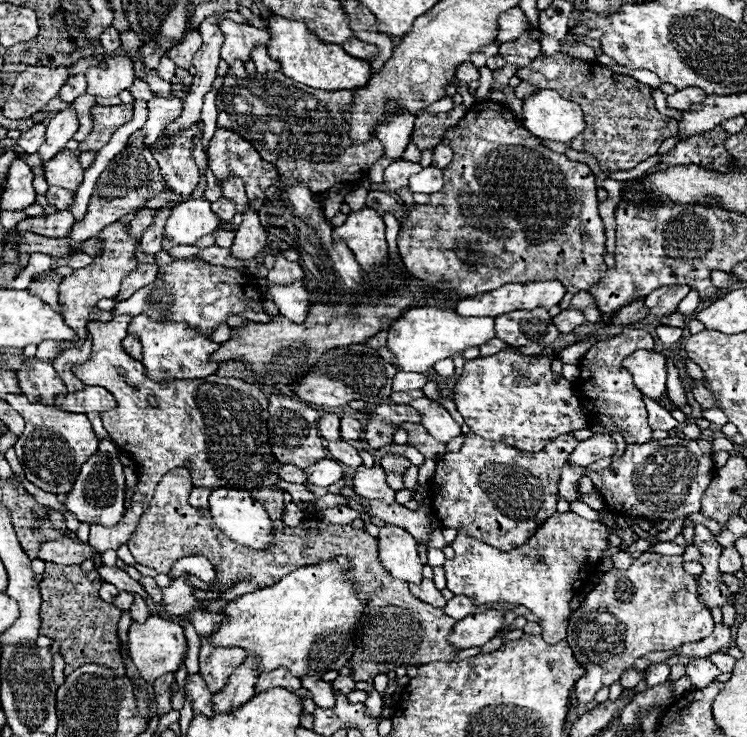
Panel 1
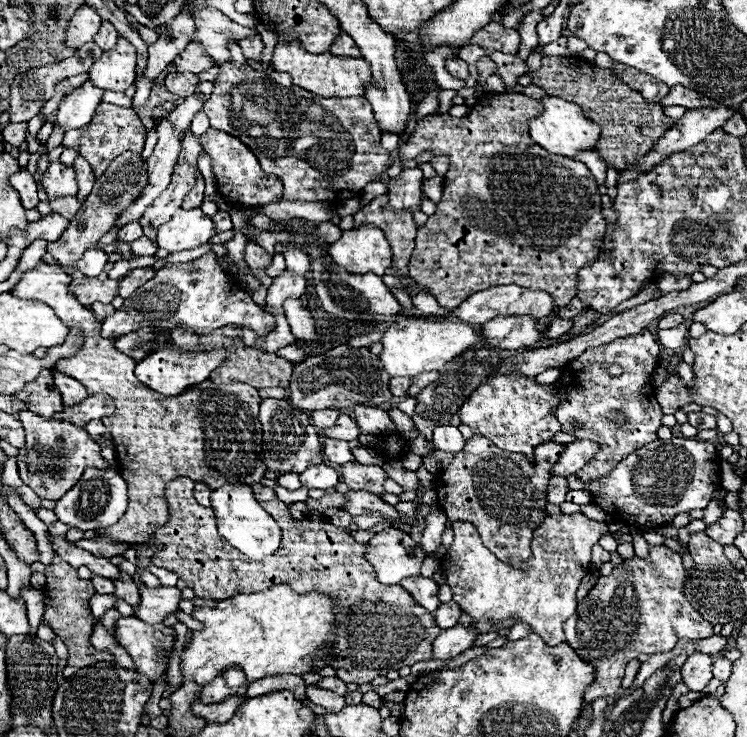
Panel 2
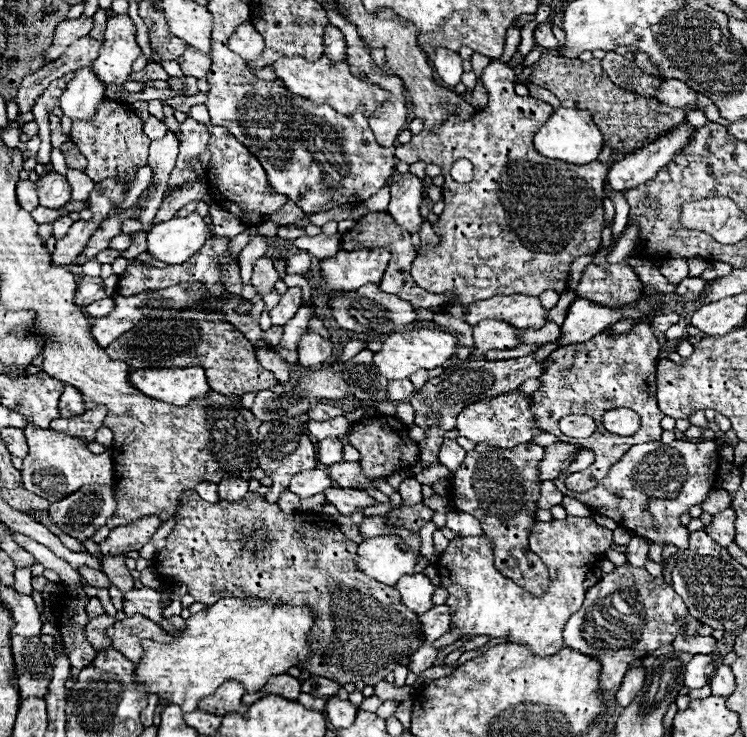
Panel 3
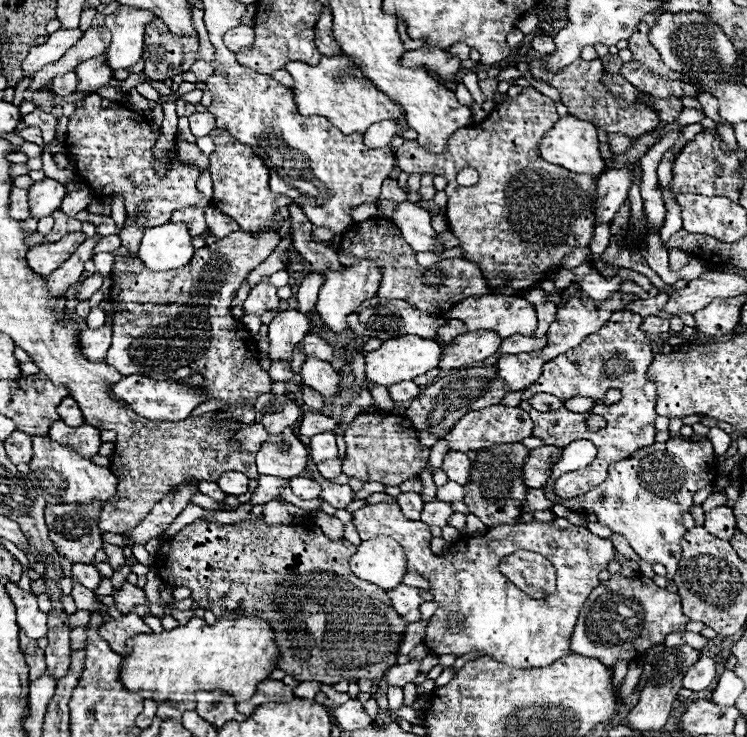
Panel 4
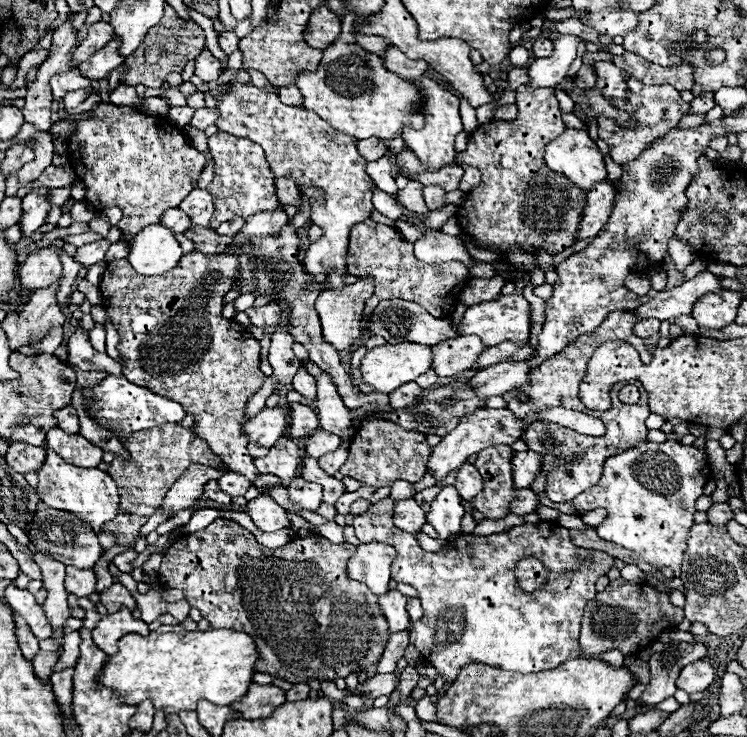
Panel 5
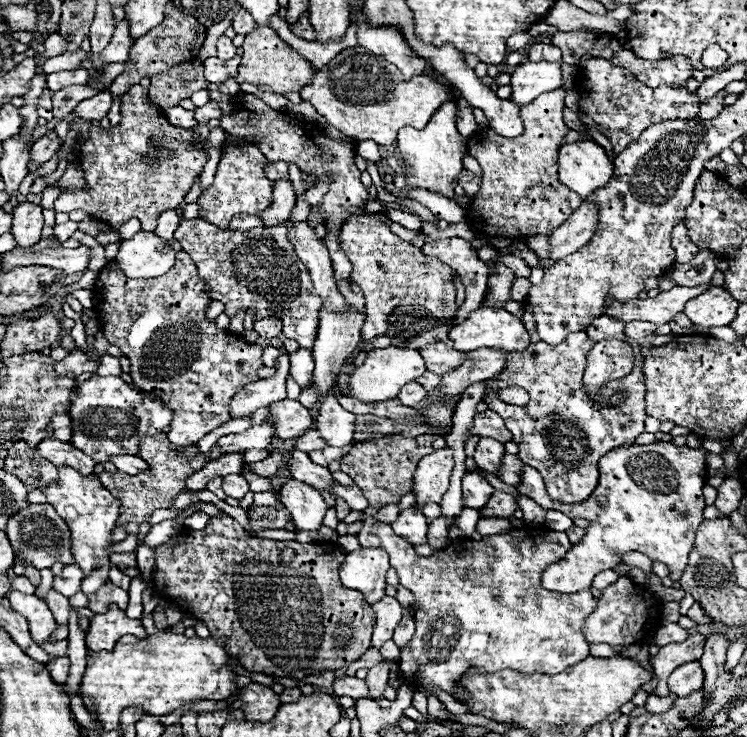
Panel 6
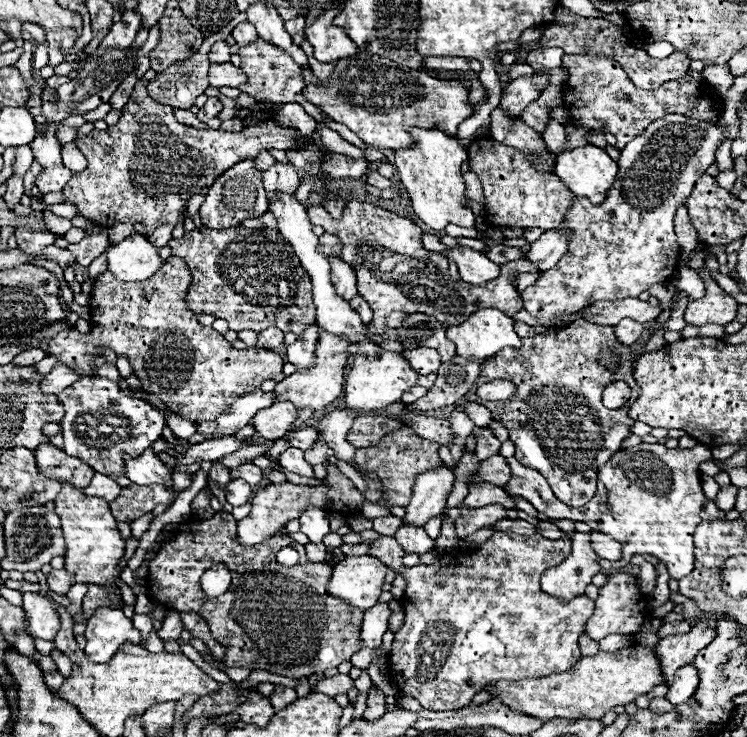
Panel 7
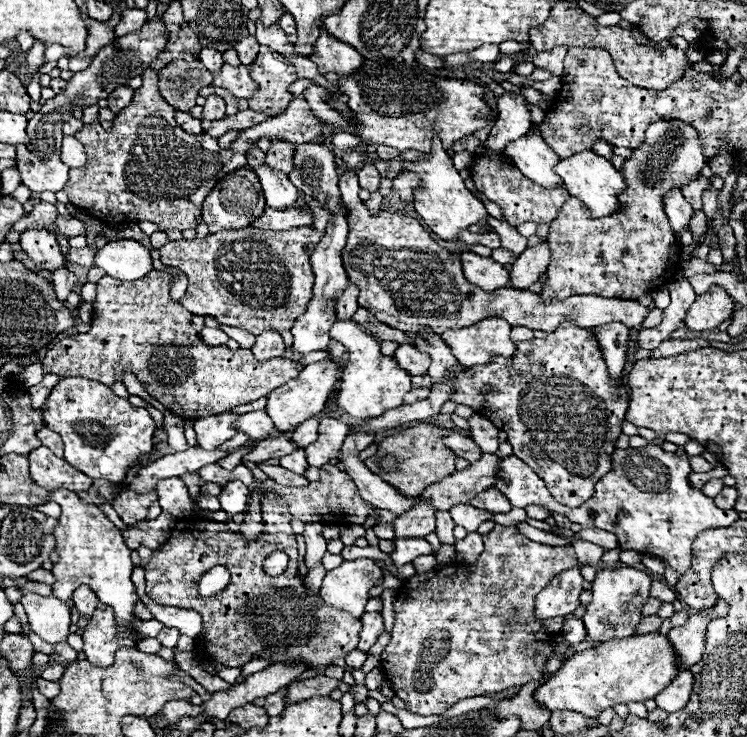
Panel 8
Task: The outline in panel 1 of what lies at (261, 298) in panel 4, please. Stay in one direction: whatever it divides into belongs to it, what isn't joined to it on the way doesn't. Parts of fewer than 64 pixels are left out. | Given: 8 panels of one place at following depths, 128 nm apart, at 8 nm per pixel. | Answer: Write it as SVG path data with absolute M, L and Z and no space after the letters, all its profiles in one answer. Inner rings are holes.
M250 208L244 212L244 222L236 232L232 254L240 260L252 260L266 246L266 240L268 240L268 232L260 226L258 214Z

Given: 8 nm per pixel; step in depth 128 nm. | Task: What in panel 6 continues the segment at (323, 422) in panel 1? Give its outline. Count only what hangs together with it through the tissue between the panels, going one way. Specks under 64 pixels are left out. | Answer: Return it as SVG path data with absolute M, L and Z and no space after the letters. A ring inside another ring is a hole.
M298 348L290 354L290 374L300 386L306 386L310 382L310 376L314 372L314 356L308 348Z

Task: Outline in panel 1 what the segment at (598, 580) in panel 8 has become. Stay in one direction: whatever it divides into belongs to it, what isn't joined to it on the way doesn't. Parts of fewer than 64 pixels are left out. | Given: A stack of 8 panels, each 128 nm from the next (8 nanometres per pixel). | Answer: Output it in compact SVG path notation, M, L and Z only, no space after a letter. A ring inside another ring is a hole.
M644 552L636 558L628 570L612 568L608 570L598 586L588 594L578 610L568 618L568 636L566 642L574 650L576 660L586 668L586 674L576 682L574 694L578 702L592 702L596 692L602 686L612 686L622 678L622 674L634 664L636 658L646 656L648 652L674 650L684 642L698 642L712 634L714 622L710 612L698 602L696 578L686 574L682 568L682 556L664 556L654 552Z

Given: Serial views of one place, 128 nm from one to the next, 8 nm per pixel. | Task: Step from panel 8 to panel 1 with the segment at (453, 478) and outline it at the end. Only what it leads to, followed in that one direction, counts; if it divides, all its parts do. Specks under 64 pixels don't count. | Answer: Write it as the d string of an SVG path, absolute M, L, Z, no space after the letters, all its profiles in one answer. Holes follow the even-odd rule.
M594 434L592 438L578 442L578 446L574 448L574 452L568 458L568 464L578 466L578 468L586 468L596 460L614 454L614 450L616 450L616 444L614 444L612 436Z

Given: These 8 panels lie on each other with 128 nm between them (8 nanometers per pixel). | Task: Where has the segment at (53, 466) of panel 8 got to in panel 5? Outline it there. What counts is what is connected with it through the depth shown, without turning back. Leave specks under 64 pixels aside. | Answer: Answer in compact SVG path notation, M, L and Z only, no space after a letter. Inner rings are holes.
M50 428L50 432L46 434L44 448L54 450L58 456L62 456L62 460L66 460L68 464L80 466L80 468L98 466L104 454L100 448L90 444L80 434L70 436L70 434L64 434L60 428Z

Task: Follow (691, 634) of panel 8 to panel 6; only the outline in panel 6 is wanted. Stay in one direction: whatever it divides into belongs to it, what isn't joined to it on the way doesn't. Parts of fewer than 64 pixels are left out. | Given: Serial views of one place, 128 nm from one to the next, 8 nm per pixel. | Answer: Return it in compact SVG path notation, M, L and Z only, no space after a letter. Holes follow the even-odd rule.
M692 634L684 642L674 642L674 644L662 646L660 652L650 658L650 662L654 666L654 678L658 680L658 688L654 690L654 694L658 694L658 696L668 696L670 694L668 692L670 674L686 662L700 660L704 640L706 638L702 634Z

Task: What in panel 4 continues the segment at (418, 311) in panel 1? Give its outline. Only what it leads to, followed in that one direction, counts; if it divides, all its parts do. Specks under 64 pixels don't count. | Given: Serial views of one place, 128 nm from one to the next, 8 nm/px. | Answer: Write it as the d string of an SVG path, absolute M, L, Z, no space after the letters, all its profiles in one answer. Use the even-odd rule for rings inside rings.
M402 336L394 340L386 340L378 350L366 353L366 378L380 386L392 386L404 380L414 380L416 376L426 374L428 370L438 366L442 346L436 340L422 340L418 336Z

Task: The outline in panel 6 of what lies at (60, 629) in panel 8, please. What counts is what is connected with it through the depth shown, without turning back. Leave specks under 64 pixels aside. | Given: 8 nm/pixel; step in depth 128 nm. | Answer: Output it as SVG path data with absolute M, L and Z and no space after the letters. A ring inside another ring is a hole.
M10 590L8 592L8 600L12 604L12 608L16 612L22 612L22 616L26 616L26 620L30 622L30 634L34 642L44 642L54 630L56 630L56 622L54 616L48 608L48 604L38 598L36 594L22 594L18 590Z

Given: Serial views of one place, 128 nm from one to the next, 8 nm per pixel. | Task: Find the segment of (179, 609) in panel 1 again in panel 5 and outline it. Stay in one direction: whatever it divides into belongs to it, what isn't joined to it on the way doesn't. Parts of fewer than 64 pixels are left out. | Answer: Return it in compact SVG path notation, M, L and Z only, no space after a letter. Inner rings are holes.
M114 582L110 588L106 588L106 590L100 592L100 604L106 606L106 610L108 610L110 614L116 612L116 610L120 610L122 606L128 608L128 610L134 610L134 608L136 608L136 600L134 600L134 598L130 596L130 592L128 592L122 584L118 584L118 582Z

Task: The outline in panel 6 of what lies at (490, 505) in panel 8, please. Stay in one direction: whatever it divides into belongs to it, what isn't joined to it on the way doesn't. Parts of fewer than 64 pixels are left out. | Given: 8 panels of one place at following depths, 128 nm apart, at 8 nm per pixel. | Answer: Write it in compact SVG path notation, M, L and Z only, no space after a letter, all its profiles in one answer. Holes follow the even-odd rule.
M468 472L462 480L462 506L480 510L486 506L494 488L476 472ZM438 518L436 522L432 522L428 526L428 544L436 550L444 548L448 544L448 536L446 536L446 530L448 530L448 522Z

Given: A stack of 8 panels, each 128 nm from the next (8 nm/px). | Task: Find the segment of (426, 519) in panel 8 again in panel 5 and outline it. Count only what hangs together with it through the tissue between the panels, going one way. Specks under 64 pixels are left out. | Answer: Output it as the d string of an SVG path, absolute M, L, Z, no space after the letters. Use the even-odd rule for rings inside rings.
M478 408L476 412L464 416L460 420L460 424L442 438L442 442L438 446L434 446L434 452L430 454L428 462L426 462L426 470L434 476L436 486L444 484L444 478L460 468L468 456L480 452L480 448L488 448L494 444L512 444L520 438L522 428L526 428L528 420L518 420L514 414L510 414L506 408Z

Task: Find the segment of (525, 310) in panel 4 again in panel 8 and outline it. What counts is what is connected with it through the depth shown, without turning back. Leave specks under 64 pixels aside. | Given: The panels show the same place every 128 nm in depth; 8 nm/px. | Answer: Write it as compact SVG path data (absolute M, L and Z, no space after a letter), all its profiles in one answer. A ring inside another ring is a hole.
M500 318L482 320L470 328L446 330L440 338L446 346L450 346L452 354L466 368L488 364L496 356L510 358L516 350L510 340L510 326Z

